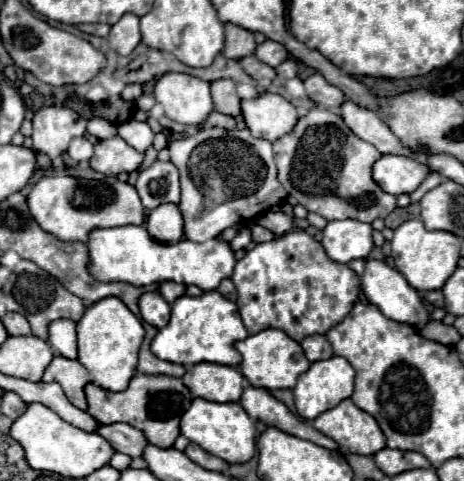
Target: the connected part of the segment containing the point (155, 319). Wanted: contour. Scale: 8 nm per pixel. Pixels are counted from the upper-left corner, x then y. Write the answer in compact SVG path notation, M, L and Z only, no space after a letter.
M145 292L139 298L139 312L141 318L157 328L167 326L169 322L169 304L165 302L165 298L159 292Z

